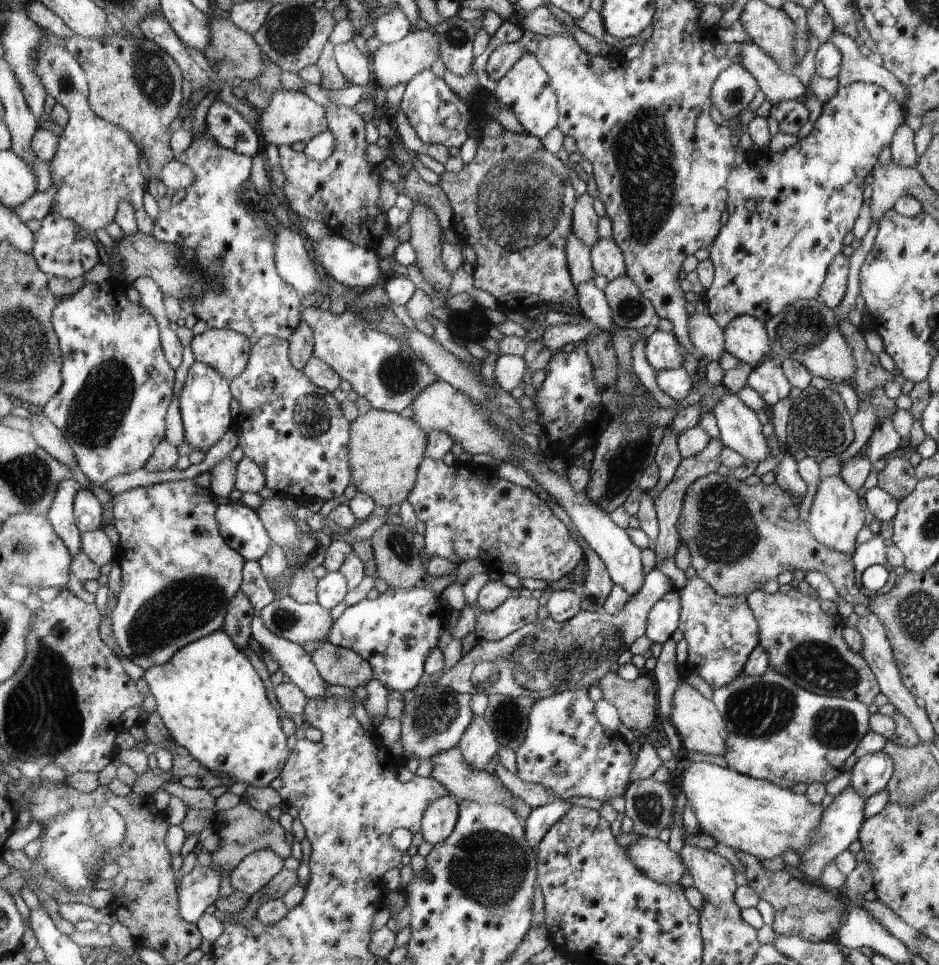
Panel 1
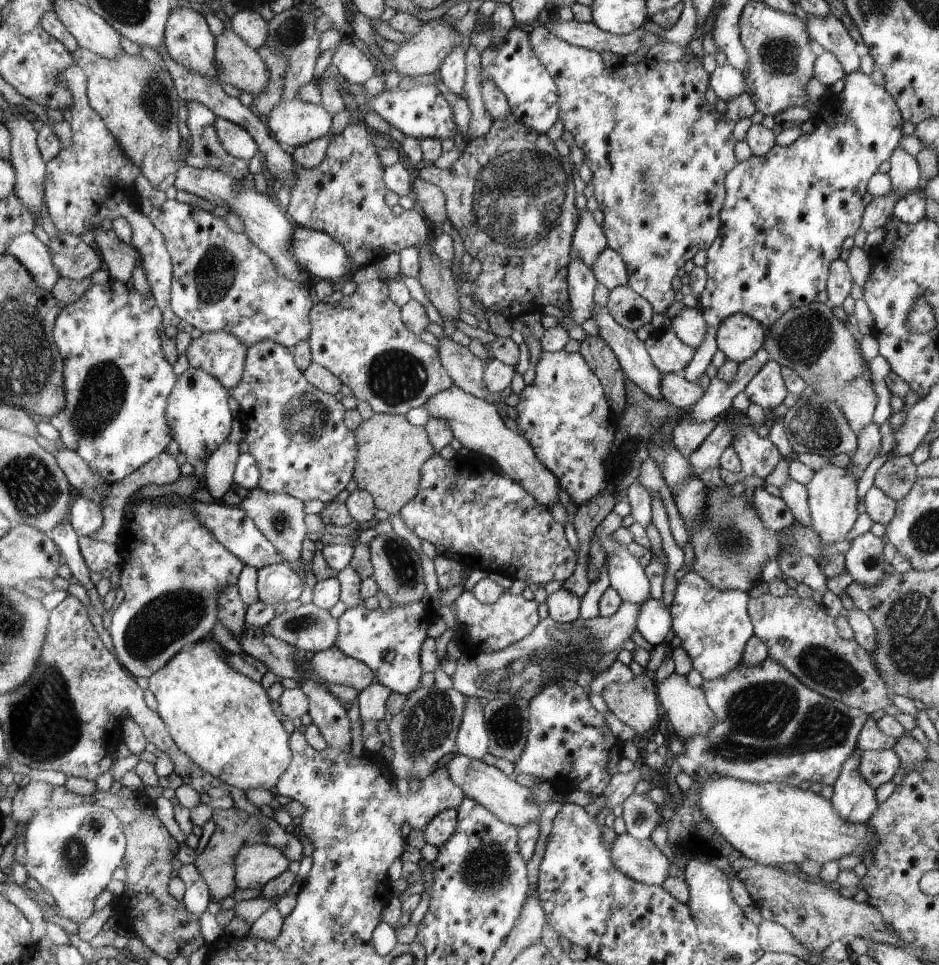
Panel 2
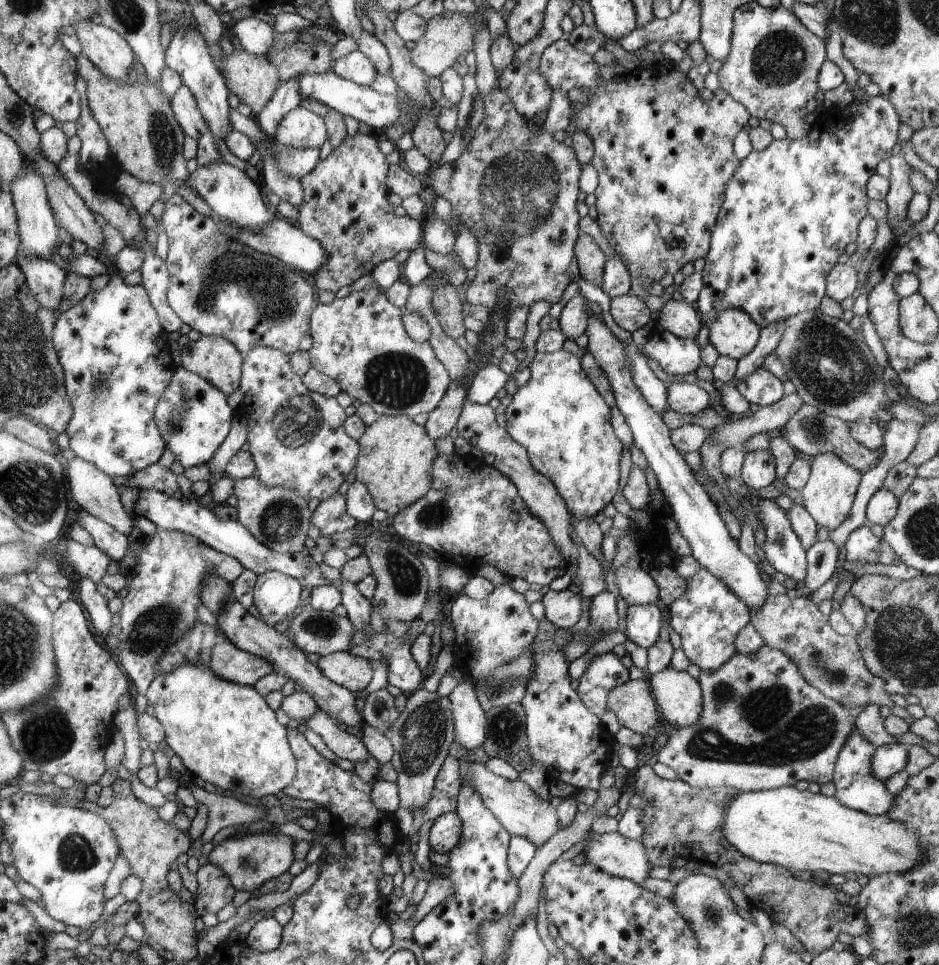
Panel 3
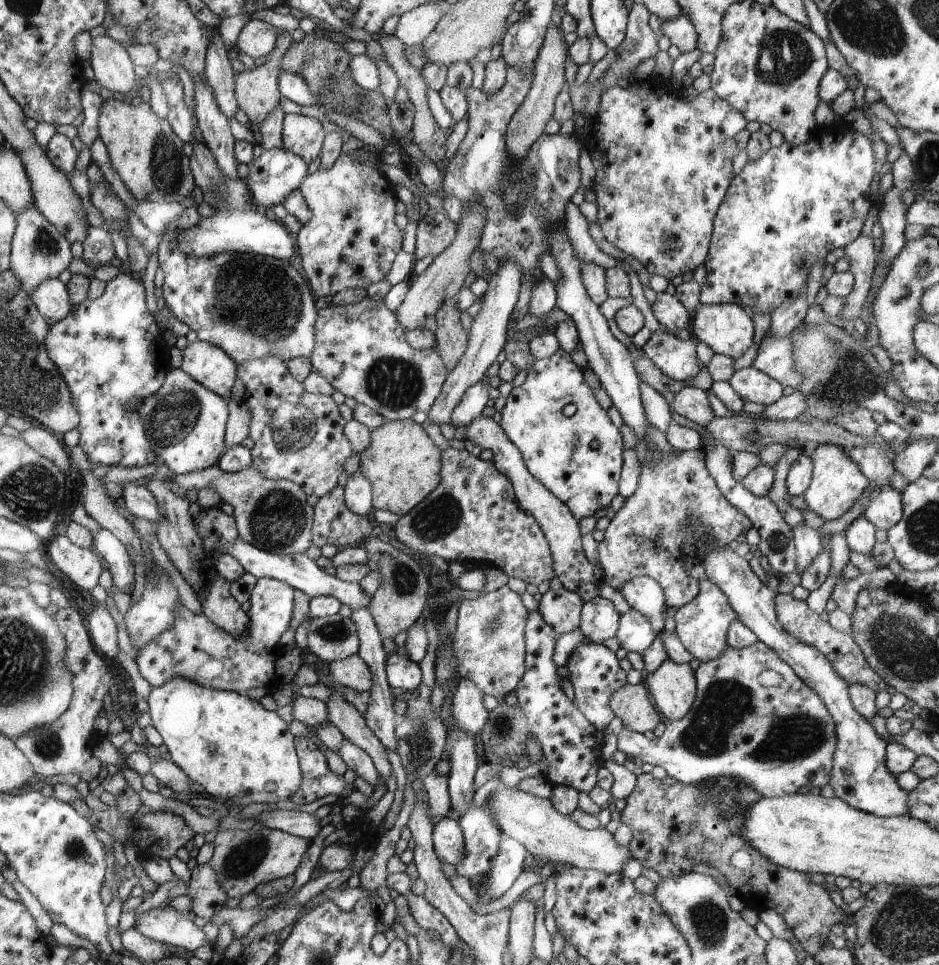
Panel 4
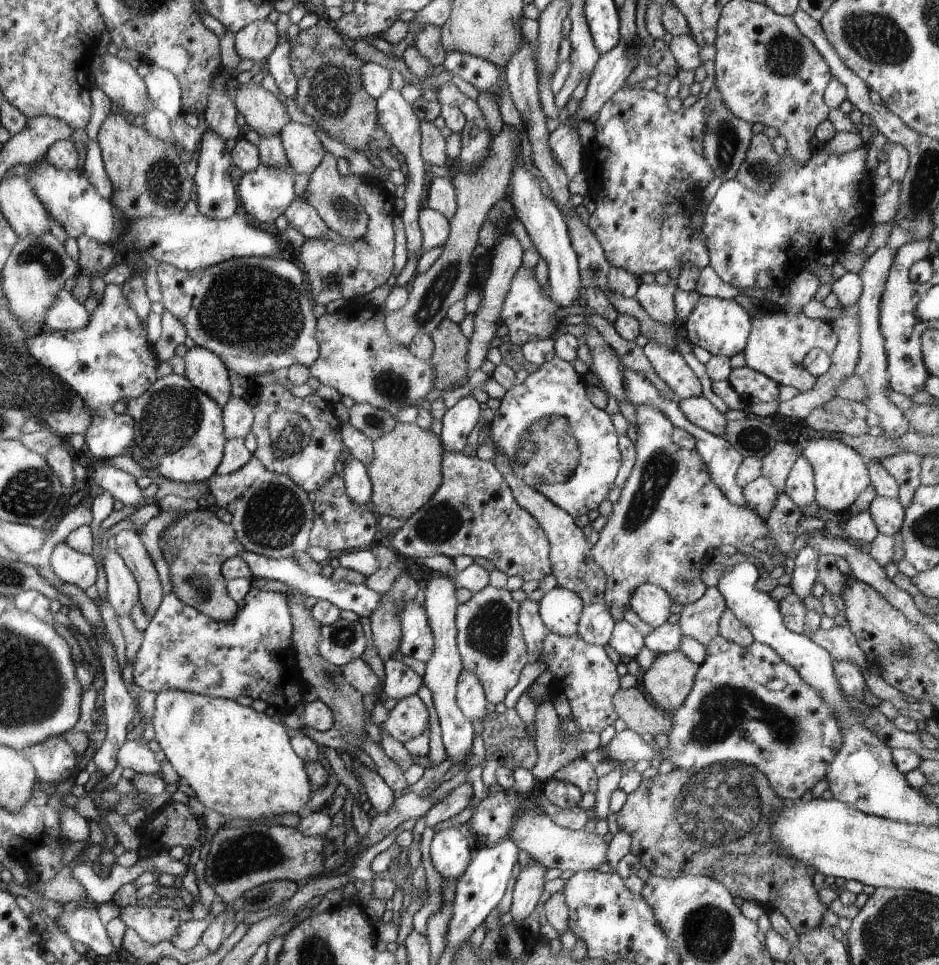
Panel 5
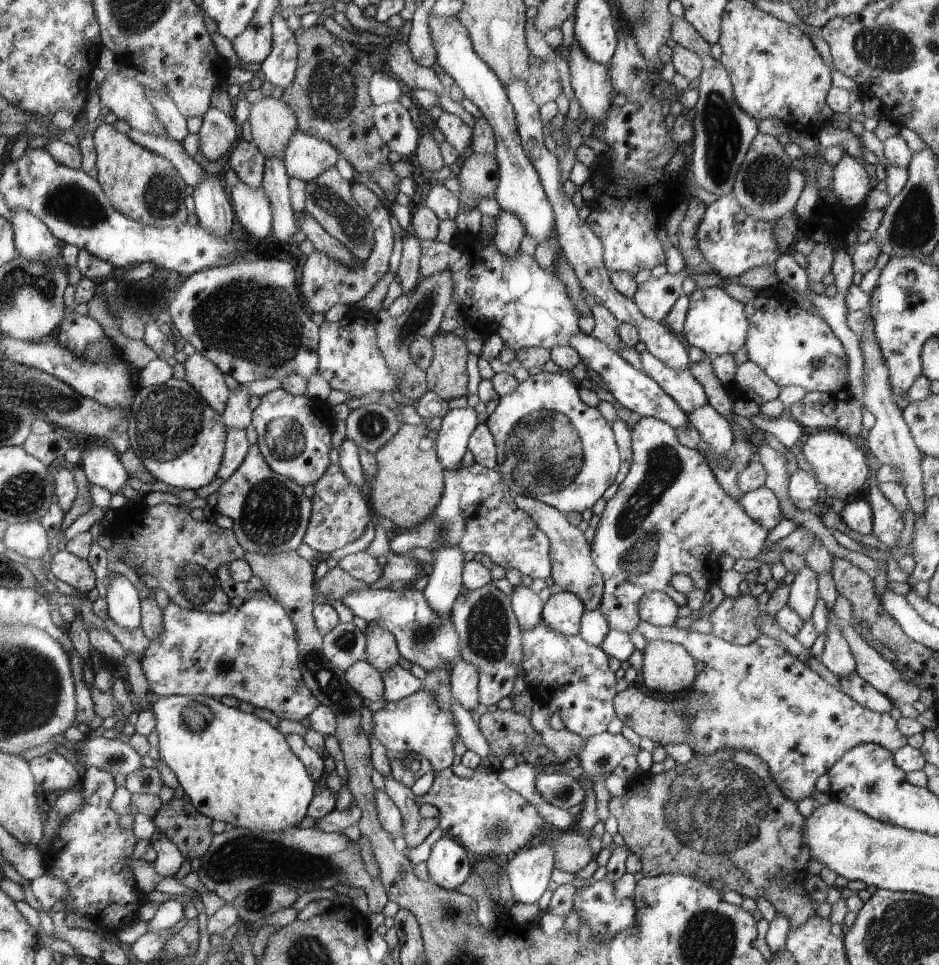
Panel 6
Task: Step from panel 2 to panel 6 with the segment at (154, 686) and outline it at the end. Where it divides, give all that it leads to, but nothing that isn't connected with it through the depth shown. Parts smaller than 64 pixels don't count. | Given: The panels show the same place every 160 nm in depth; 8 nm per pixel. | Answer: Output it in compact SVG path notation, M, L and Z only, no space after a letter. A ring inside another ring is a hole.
M206 695L161 697L150 709L156 719L160 759L174 772L184 796L200 814L213 821L225 822L228 826L267 833L296 828L307 815L307 808L315 796L315 780L292 752L286 737L267 721Z

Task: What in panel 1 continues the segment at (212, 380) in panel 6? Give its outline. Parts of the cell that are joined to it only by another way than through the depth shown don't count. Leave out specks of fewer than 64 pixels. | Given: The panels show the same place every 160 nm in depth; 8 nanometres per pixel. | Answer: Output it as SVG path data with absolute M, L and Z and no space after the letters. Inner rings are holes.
M208 328L203 334L194 336L190 348L195 361L214 367L231 382L247 369L253 345L244 334Z

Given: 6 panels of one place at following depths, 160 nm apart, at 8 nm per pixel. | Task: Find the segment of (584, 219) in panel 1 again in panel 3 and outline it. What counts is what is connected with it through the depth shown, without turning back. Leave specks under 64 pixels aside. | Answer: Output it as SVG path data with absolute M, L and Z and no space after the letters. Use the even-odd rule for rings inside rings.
M582 233L577 238L574 250L581 278L600 287L603 281L602 271L607 257L598 248L594 239L586 233Z

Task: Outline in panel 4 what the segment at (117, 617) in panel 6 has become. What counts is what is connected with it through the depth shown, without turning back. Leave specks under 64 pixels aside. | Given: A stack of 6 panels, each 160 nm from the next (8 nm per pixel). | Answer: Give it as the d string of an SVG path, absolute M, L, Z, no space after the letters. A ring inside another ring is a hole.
M101 529L93 538L93 549L100 552L108 571L120 592L128 593L135 584L134 565L126 548L114 537L110 530Z

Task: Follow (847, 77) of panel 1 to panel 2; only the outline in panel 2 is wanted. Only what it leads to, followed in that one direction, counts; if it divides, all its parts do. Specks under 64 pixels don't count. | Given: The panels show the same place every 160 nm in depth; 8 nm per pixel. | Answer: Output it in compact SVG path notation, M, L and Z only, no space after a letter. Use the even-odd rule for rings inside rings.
M832 12L822 17L807 16L807 31L812 40L816 40L825 51L837 56L845 74L860 70L860 57L856 51L856 41Z

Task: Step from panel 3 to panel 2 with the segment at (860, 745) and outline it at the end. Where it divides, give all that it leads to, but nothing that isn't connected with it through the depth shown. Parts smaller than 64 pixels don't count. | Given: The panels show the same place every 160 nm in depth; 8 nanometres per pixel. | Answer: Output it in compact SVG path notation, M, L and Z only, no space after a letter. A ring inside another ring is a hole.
M849 754L832 785L831 803L845 821L868 823L880 804L875 788L864 780L859 771L860 754Z

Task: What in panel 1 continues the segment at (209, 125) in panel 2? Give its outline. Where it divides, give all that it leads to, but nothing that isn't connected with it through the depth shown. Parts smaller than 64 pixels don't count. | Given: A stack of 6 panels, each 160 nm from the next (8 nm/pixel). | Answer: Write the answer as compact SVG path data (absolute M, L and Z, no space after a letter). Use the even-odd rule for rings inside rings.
M206 131L193 134L190 146L184 152L176 154L175 160L194 172L194 182L186 188L182 202L174 204L157 216L151 236L159 242L192 248L196 252L197 262L204 268L204 294L200 298L180 301L180 306L187 316L196 316L198 321L206 322L208 328L229 329L244 334L252 344L268 335L288 341L302 322L302 302L300 294L276 270L276 244L272 228L262 220L254 204L245 202L240 197L242 184L251 176L252 158L219 146L208 135Z

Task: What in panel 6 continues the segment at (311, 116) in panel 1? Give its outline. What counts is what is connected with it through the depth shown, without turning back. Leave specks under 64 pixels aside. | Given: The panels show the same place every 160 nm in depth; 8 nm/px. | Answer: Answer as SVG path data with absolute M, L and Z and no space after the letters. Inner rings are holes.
M296 130L282 159L290 178L307 183L336 166L341 156L332 143Z

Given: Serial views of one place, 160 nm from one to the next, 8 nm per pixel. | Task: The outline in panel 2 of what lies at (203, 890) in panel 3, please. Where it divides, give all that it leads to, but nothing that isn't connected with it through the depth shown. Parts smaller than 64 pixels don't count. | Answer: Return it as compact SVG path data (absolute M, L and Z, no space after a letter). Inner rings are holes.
M215 809L212 818L215 831L200 856L196 857L194 865L199 870L210 891L211 902L220 902L228 896L233 896L237 888L235 883L235 856L244 845L267 844L278 847L289 859L300 862L305 856L300 839L290 832L286 832L275 820L259 814L250 815L241 809Z

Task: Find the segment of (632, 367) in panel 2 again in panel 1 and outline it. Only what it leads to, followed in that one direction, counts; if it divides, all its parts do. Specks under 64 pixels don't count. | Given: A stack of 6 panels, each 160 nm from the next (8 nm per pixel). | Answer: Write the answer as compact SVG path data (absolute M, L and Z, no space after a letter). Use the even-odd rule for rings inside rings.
M594 273L588 282L582 282L576 286L579 310L583 317L594 322L596 328L611 334L616 330L617 324L612 320L612 310L607 302L607 296L595 285L594 278L596 276Z

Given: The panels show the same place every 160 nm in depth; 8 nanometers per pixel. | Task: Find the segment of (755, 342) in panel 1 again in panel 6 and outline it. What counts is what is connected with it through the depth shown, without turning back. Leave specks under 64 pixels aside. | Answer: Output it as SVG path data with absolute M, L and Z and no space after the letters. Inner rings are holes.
M703 287L689 296L688 312L683 324L682 338L689 347L696 346L706 355L734 354L745 345L750 321L744 305L723 288Z

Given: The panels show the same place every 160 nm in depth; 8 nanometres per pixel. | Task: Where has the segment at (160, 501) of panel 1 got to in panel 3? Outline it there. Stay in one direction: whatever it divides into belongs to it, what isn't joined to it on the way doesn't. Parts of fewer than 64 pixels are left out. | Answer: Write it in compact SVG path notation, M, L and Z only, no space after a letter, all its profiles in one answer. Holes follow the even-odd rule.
M158 528L152 538L140 539L139 544L139 562L127 575L128 594L115 619L115 633L120 639L115 652L127 670L128 678L135 682L135 690L145 695L156 678L155 664L163 650L199 621L196 608L202 604L203 578L212 573L232 584L246 568L239 559L214 550L180 531Z

